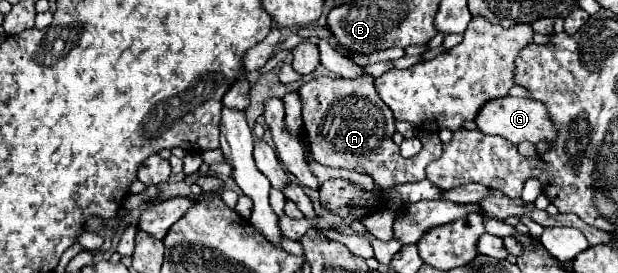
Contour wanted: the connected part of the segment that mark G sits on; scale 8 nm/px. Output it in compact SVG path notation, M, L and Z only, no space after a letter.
M498 97L494 101L488 101L486 105L482 105L482 111L478 111L478 117L474 119L474 123L484 135L500 135L512 141L514 145L522 141L530 141L530 143L554 141L556 137L556 129L548 117L546 107L526 97Z

